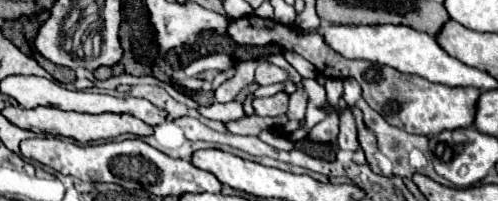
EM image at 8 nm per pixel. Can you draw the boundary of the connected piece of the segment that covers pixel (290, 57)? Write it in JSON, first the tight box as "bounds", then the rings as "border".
{"bounds":[283,52,317,78],"border":[[[283,52],[283,58],[285,58],[303,78],[315,78],[315,76],[317,76],[315,66],[313,66],[309,60],[305,60],[303,56],[299,56],[299,54],[295,54],[295,52]]]}

